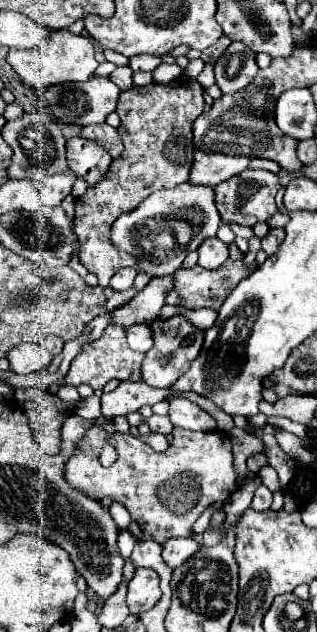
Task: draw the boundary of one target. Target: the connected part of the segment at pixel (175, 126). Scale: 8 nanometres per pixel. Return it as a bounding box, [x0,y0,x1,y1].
[74,75,204,287]

